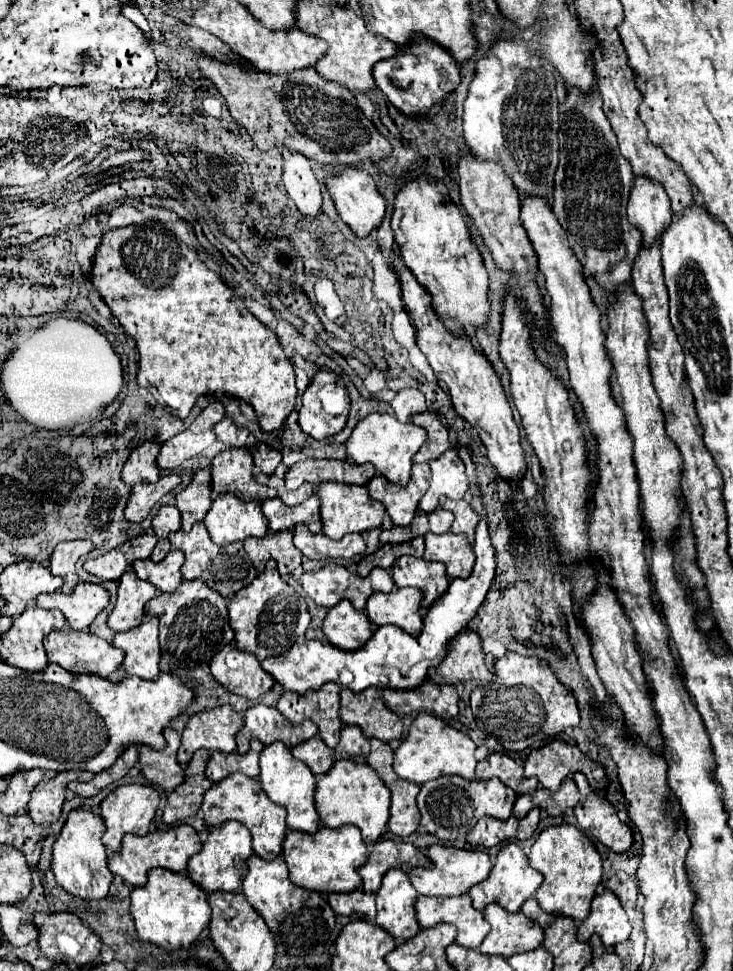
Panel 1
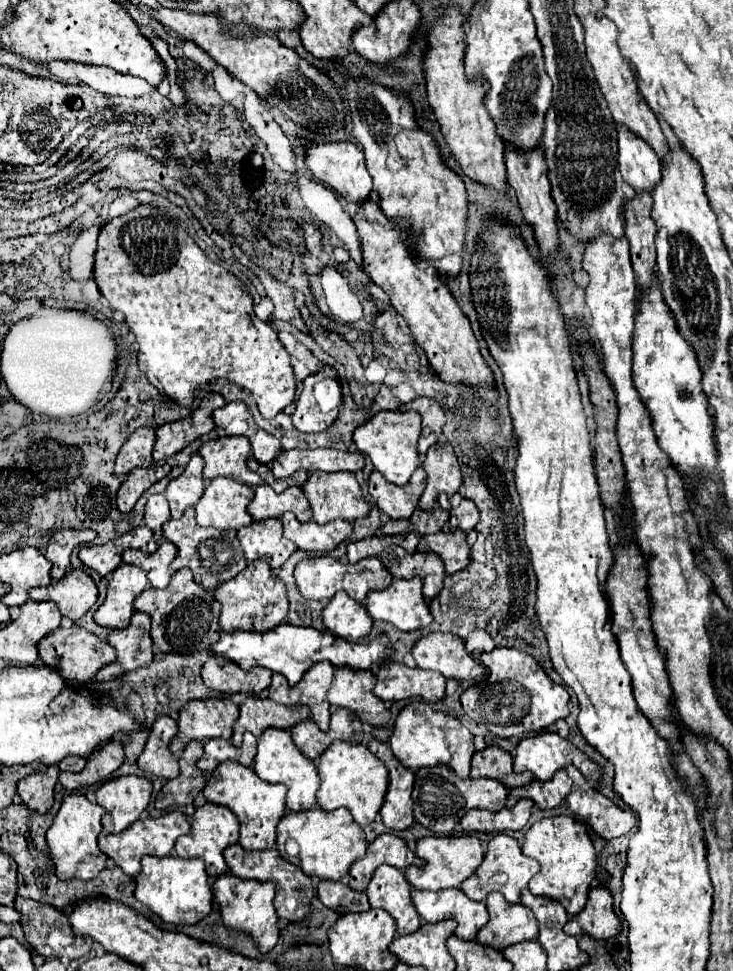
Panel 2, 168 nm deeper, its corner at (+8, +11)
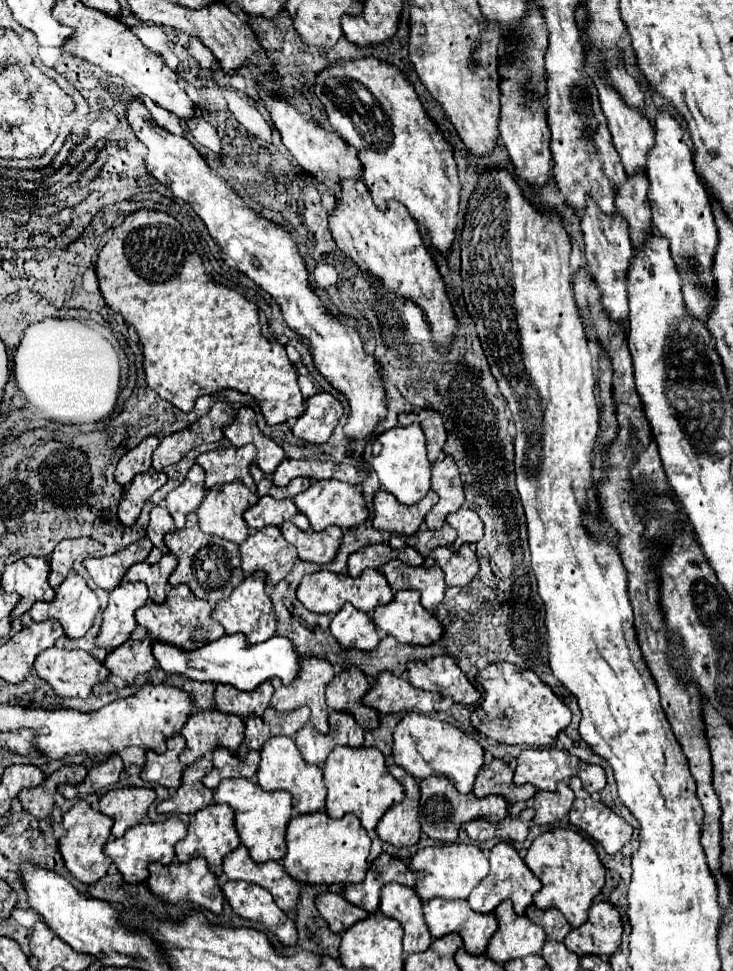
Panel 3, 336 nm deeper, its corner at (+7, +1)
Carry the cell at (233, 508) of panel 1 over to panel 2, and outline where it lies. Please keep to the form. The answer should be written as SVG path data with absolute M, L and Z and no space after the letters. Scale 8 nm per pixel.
M227 477L211 479L203 497L195 505L197 523L201 527L215 527L219 531L237 531L243 525L251 525L253 517L247 513L247 505L251 503L253 493L253 487Z

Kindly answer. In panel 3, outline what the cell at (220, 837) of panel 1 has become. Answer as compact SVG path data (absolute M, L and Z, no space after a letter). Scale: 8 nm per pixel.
M214 803L214 805L200 809L194 815L194 819L188 823L188 835L184 839L180 839L174 849L176 849L176 859L182 863L190 861L192 857L204 857L208 861L208 867L212 869L212 873L216 873L220 877L224 855L234 851L238 845L240 845L240 837L234 827L234 811L228 805Z

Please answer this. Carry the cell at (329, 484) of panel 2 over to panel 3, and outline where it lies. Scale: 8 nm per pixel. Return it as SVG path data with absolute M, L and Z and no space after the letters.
M314 481L306 491L296 495L292 501L310 519L310 525L314 531L322 531L328 525L350 529L368 519L368 507L362 497L362 491L356 485L348 485L340 481Z

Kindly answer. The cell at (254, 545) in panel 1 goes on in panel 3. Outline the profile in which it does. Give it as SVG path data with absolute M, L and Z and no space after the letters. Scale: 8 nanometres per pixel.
M272 525L250 533L248 539L240 545L244 573L264 571L268 585L282 581L290 573L296 557L296 549L288 545L280 529Z

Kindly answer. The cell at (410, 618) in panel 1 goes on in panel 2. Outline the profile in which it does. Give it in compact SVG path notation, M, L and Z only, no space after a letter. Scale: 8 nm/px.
M393 579L387 589L367 593L365 609L373 619L389 621L401 631L423 629L433 621L433 617L423 601L421 589L421 579Z

